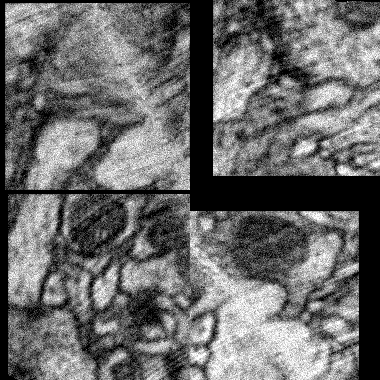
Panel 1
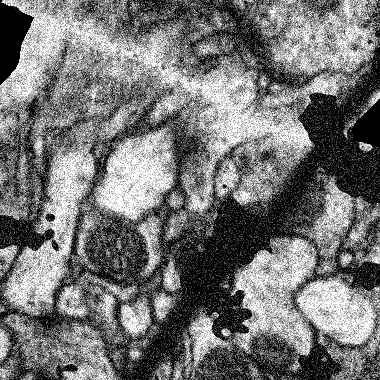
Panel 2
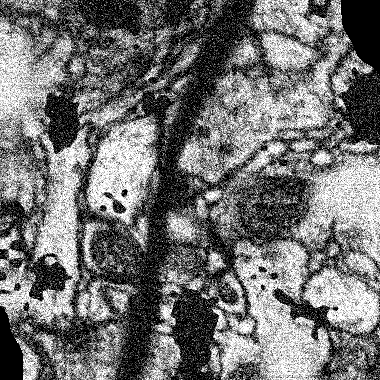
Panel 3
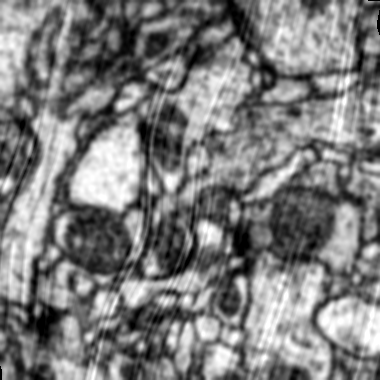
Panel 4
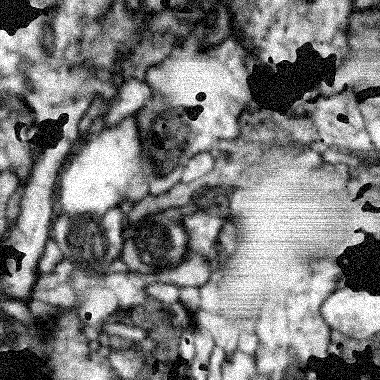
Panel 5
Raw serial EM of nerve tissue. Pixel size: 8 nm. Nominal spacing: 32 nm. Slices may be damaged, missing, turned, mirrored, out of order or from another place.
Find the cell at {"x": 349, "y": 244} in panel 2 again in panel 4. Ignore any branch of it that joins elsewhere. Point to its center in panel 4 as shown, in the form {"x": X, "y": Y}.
{"x": 372, "y": 251}

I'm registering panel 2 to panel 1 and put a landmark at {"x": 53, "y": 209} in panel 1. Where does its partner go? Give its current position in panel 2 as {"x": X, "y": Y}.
{"x": 67, "y": 233}

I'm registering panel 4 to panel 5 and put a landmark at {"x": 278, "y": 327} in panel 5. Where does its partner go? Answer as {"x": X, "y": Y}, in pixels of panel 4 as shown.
{"x": 267, "y": 329}

